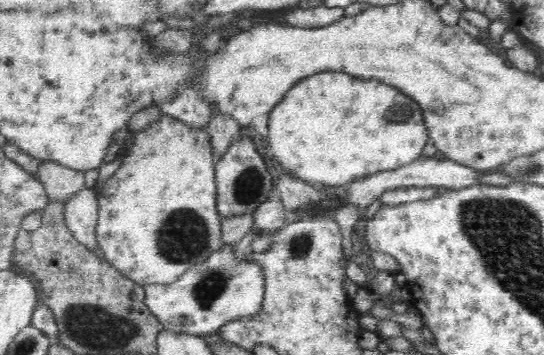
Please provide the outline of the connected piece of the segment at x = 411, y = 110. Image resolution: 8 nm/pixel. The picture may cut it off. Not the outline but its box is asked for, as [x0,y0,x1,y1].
[268,71,429,186]

